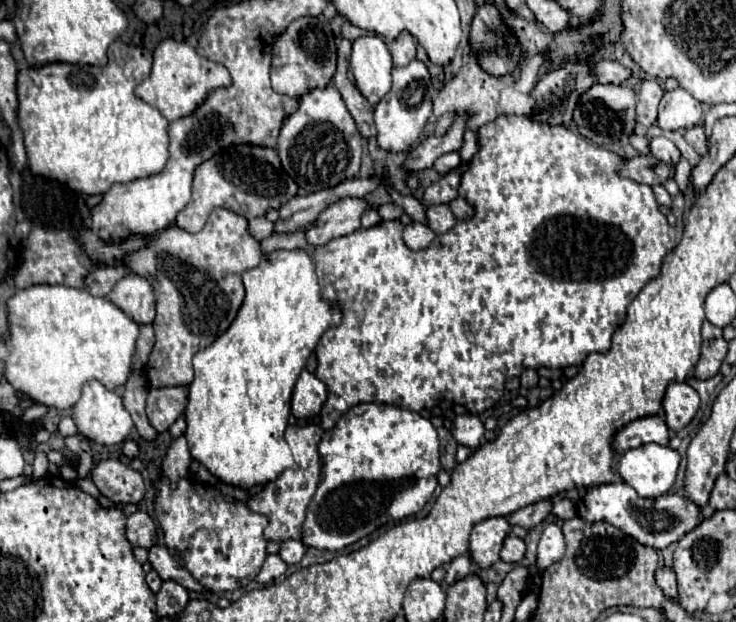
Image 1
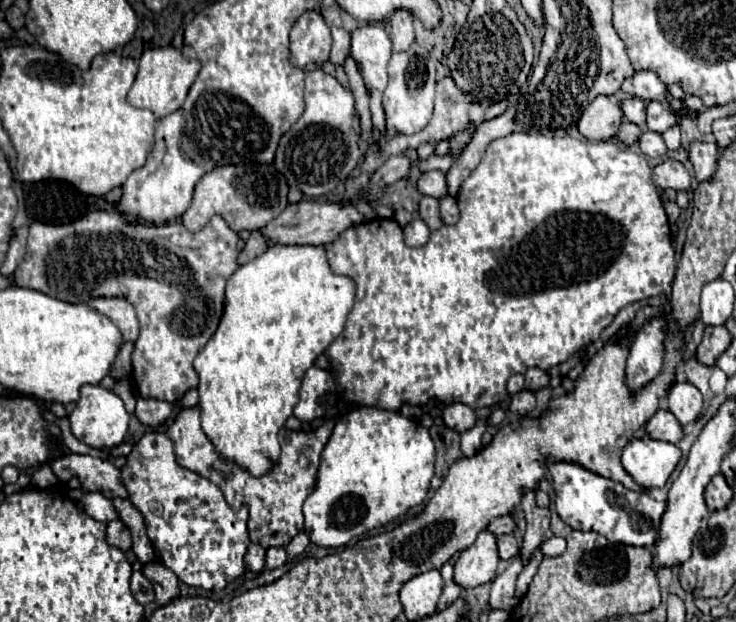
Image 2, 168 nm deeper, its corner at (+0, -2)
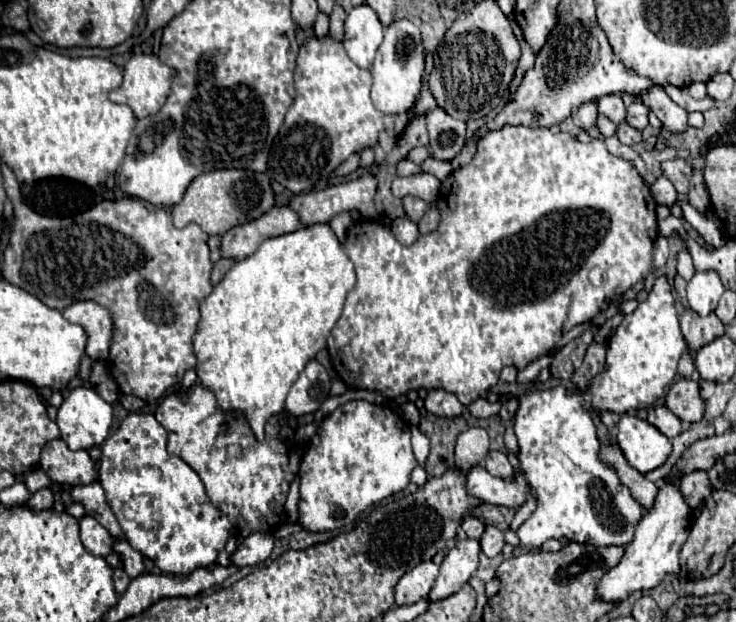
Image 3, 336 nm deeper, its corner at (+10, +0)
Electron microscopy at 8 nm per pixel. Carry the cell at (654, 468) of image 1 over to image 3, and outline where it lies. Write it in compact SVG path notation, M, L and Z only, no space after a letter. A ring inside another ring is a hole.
M625 413L617 425L617 443L639 473L657 469L671 453L671 441L657 427L631 413Z

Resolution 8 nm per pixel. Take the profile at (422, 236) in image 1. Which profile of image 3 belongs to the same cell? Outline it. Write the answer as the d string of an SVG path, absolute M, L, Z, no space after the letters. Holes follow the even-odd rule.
M401 217L401 219L395 219L391 223L391 231L395 235L395 239L401 243L401 245L411 245L417 237L419 237L419 229L413 221L409 221L407 217Z

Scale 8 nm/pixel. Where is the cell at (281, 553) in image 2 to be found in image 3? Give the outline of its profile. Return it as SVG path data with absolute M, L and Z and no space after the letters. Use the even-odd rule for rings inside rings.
M253 533L245 537L245 541L235 549L235 553L231 555L231 563L237 567L257 565L271 555L273 543L275 537L271 533Z

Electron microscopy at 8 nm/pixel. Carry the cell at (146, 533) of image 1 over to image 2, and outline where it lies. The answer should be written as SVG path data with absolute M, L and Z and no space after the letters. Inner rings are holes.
M119 519L107 523L107 541L111 541L111 545L115 545L115 547L119 547L123 551L131 549L131 545L133 545L133 539L131 539L129 529Z

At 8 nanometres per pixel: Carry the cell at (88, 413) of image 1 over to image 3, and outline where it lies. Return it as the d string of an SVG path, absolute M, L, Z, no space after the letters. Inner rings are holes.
M77 387L61 403L55 421L61 431L61 439L67 443L69 449L73 449L73 451L91 449L91 447L99 447L107 439L107 435L111 431L111 423L113 423L113 409L103 397L97 395L95 389Z

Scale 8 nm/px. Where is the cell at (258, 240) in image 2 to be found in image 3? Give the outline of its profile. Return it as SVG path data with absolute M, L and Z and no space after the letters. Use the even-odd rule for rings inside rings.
M221 259L219 263L215 263L213 271L211 271L211 285L217 285L225 277L225 273L231 269L233 263L235 263L233 259Z

